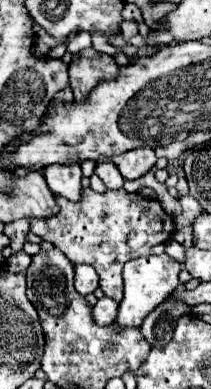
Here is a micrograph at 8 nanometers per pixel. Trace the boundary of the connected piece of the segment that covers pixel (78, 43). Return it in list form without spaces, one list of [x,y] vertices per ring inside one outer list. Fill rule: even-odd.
[[[80,32],[73,36],[73,39],[67,45],[67,51],[75,55],[79,53],[82,49],[92,46],[91,34],[88,32]]]

